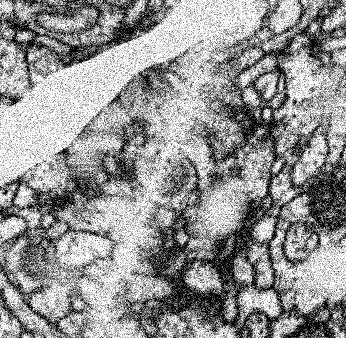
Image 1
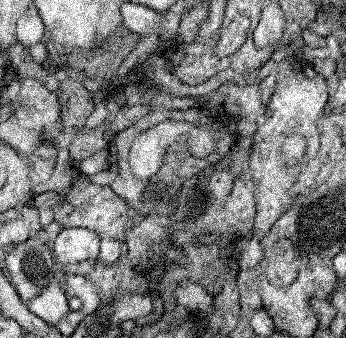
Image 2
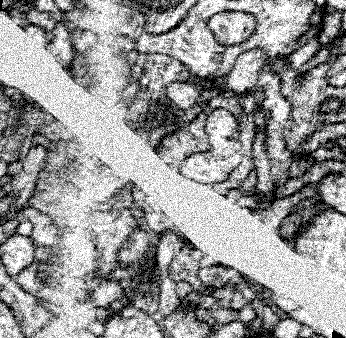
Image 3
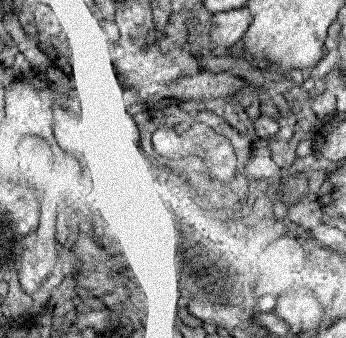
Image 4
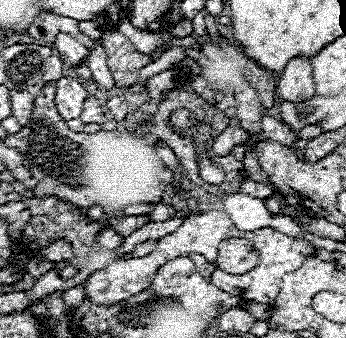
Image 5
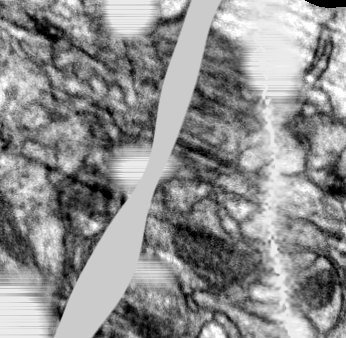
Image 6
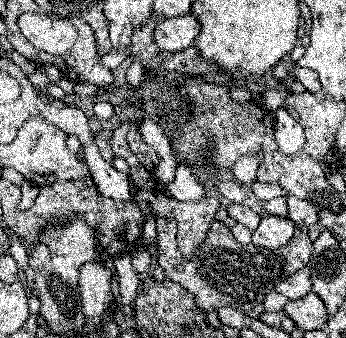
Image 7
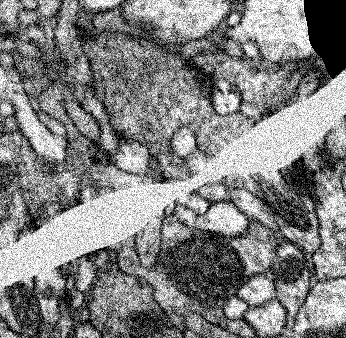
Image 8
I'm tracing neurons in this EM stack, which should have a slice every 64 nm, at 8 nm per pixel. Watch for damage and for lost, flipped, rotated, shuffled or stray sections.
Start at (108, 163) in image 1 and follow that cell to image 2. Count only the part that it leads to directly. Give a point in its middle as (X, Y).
(37, 108)

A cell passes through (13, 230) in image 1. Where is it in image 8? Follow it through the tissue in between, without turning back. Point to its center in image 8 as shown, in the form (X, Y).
(247, 203)

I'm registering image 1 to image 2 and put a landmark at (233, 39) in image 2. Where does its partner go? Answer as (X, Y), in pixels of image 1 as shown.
(247, 25)

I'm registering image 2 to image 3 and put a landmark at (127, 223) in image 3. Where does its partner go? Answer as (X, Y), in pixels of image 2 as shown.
(108, 209)

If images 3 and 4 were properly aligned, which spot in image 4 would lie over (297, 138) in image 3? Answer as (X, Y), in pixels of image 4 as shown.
(176, 66)

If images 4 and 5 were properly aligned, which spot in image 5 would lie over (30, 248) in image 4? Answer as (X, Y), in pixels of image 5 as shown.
(140, 284)

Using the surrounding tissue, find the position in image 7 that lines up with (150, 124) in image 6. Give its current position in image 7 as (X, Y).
(171, 152)

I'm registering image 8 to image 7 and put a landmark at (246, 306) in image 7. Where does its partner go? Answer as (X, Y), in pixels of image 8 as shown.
(207, 312)

